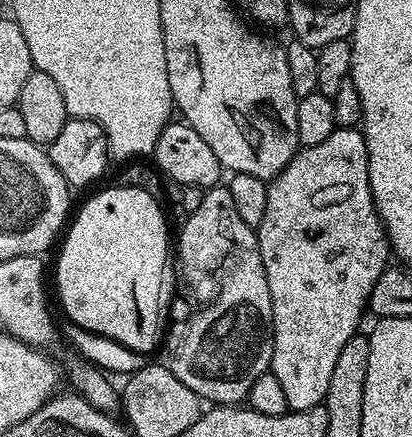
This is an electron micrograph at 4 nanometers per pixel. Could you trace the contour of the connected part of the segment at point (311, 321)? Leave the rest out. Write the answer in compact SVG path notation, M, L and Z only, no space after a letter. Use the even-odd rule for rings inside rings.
M338 127L322 141L320 145L301 147L297 156L268 184L267 209L263 213L263 221L255 230L257 232L257 244L263 261L263 269L267 273L267 289L271 289L271 309L273 310L273 362L271 370L273 376L279 380L279 386L287 396L287 405L291 411L306 411L312 407L320 407L327 397L327 385L331 385L331 372L335 370L335 364L339 362L339 353L343 345L351 341L353 335L358 334L361 323L361 314L366 314L367 304L371 297L371 289L375 289L375 281L385 271L391 259L389 246L389 234L385 232L385 226L381 220L381 214L371 193L369 184L369 157L367 155L367 141L364 130L357 127Z

